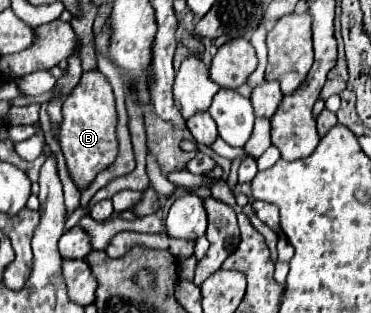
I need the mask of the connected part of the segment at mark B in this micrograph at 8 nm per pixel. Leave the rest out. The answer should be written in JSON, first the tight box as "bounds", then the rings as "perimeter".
{"bounds":[61,71,117,189],"perimeter":[[[85,71],[77,87],[63,103],[63,123],[61,123],[61,151],[67,161],[67,171],[71,179],[83,189],[95,175],[113,163],[117,157],[117,137],[115,137],[117,113],[115,97],[109,79],[99,71]]]}

